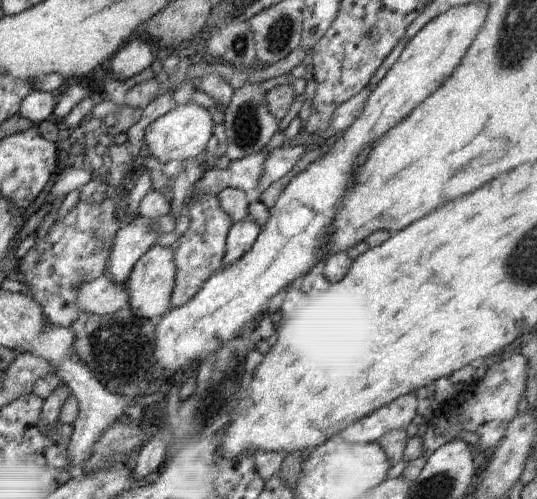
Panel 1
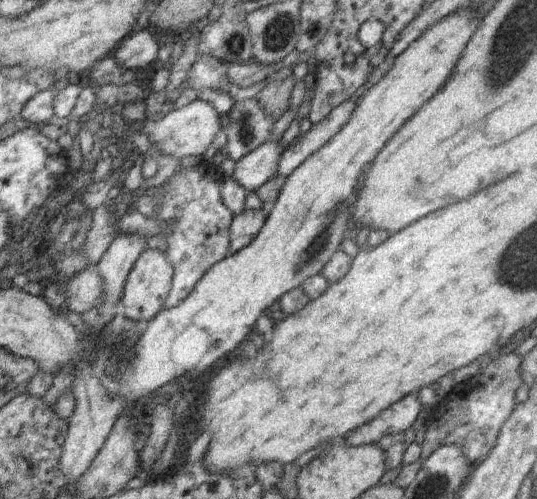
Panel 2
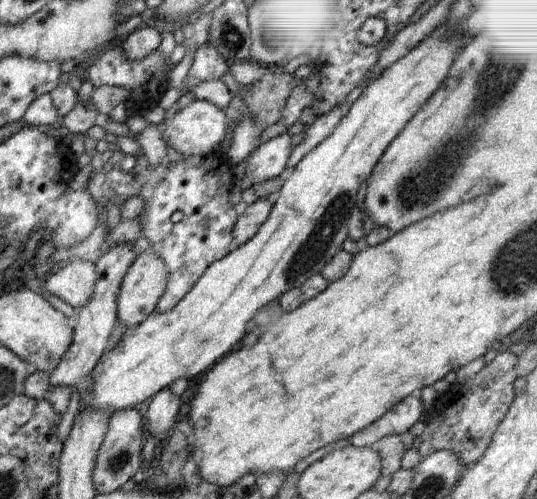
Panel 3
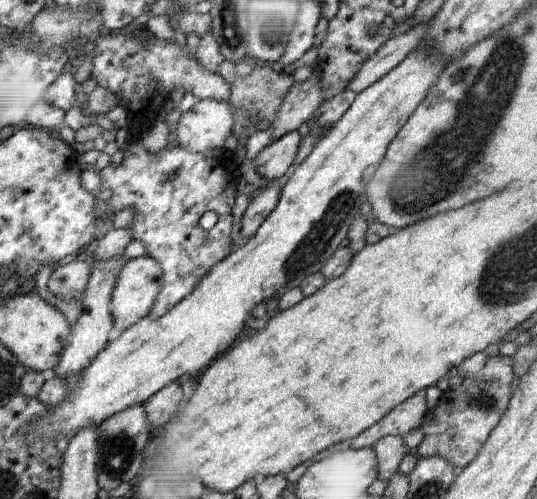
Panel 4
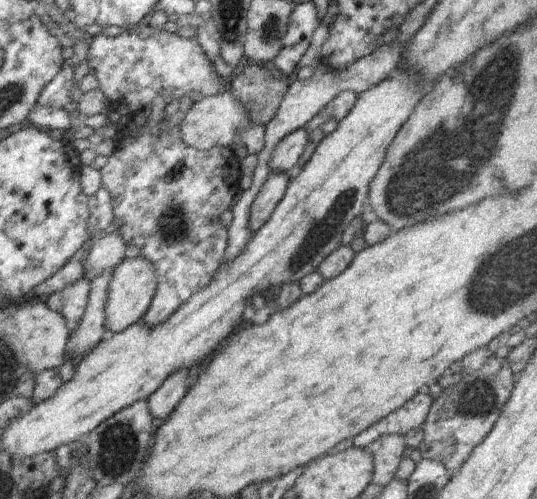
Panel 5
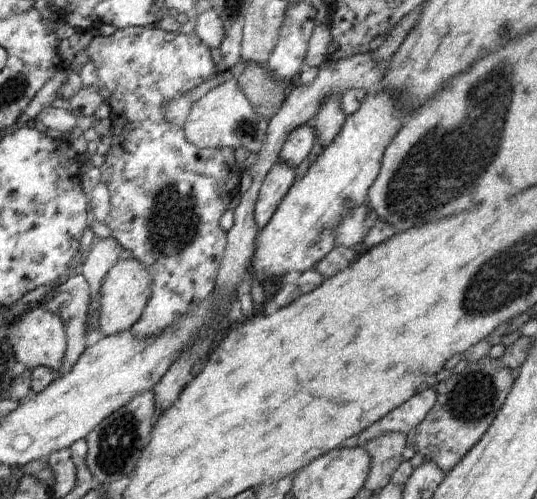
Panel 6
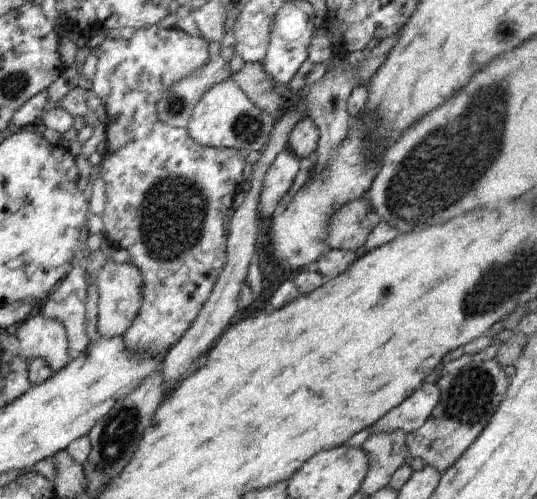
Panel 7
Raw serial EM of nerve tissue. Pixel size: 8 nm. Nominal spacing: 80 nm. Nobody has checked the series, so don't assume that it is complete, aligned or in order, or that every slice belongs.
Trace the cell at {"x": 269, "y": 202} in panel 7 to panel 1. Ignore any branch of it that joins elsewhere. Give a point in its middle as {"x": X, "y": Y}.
{"x": 242, "y": 236}

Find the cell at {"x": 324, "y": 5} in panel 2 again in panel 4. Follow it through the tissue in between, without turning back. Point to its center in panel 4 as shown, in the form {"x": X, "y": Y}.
{"x": 303, "y": 36}

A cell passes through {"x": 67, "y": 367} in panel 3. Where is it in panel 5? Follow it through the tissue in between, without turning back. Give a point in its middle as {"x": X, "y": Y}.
{"x": 91, "y": 330}

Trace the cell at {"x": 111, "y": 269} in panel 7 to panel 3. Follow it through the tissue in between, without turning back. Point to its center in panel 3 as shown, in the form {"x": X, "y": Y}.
{"x": 147, "y": 278}

